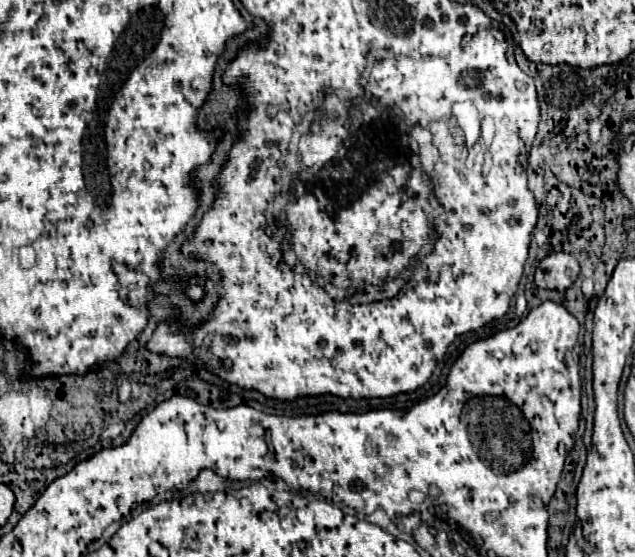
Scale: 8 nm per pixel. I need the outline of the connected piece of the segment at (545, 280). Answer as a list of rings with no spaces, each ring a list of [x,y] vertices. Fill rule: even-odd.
[[[554,252],[540,262],[534,282],[540,288],[564,292],[572,286],[572,282],[578,278],[578,274],[580,274],[580,266],[574,256],[570,256],[566,252]]]

